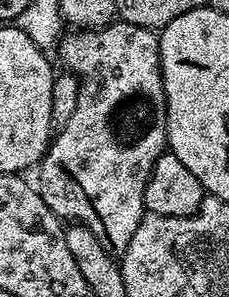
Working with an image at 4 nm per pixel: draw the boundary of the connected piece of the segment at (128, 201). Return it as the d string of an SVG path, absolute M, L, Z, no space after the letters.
M112 22L103 28L68 31L57 45L58 52L60 58L67 63L66 71L76 77L79 82L77 110L73 110L73 118L69 118L69 122L65 122L65 126L54 133L51 143L47 145L47 153L37 165L37 173L39 172L37 187L41 198L45 198L45 206L49 206L49 210L53 210L55 216L64 222L84 224L89 230L93 230L93 238L97 238L97 242L101 242L105 251L119 258L129 246L133 234L137 234L137 226L144 218L145 182L149 182L149 174L153 170L157 158L167 148L167 95L163 85L163 66L159 57L159 38L152 29Z

